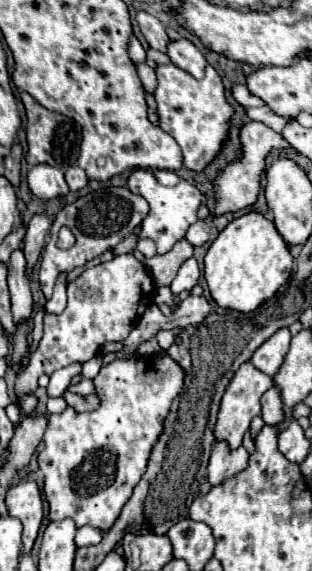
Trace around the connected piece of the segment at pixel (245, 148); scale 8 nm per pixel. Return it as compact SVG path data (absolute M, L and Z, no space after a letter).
M249 121L243 123L239 129L239 157L231 163L227 163L223 167L223 171L213 179L213 191L215 191L215 213L213 215L225 215L225 213L235 213L241 211L245 207L255 205L259 189L261 189L261 181L265 177L265 169L267 169L267 157L273 151L287 151L291 145L283 139L281 133L275 133L273 129L269 129L267 125L259 123L259 121Z

